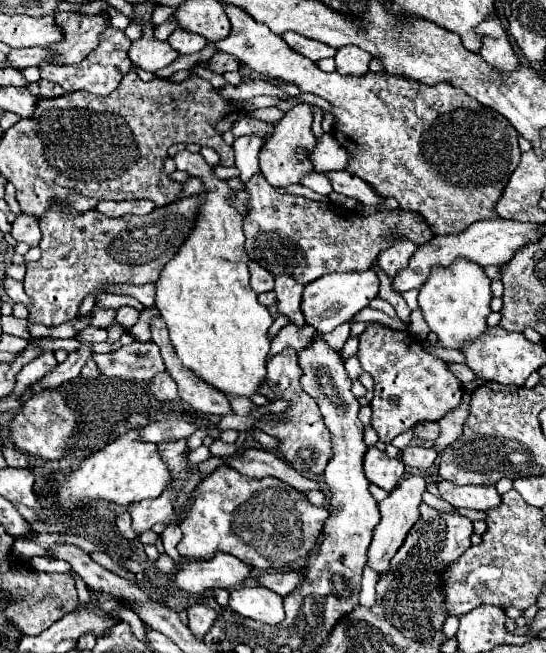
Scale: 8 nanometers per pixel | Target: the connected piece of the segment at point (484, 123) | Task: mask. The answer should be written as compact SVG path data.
M227 5L227 17L231 19L231 35L215 43L215 47L235 55L239 63L261 75L293 83L303 91L311 91L329 101L333 105L331 115L335 117L333 137L349 155L345 169L375 187L375 193L383 195L383 199L393 197L401 209L419 213L431 227L433 235L459 233L465 231L473 221L497 217L495 205L521 159L517 131L503 115L481 105L469 95L463 95L463 91L457 91L447 83L427 87L389 73L367 73L363 77L343 77L337 71L323 73L315 63L311 63L311 59L295 53L265 23L255 23L247 11Z

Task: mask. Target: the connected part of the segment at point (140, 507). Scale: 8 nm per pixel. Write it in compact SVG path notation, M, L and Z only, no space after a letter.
M173 483L163 491L163 495L155 499L145 499L133 503L127 511L133 517L133 529L141 535L143 531L151 529L155 523L169 523L173 519L173 503L177 499L177 491Z

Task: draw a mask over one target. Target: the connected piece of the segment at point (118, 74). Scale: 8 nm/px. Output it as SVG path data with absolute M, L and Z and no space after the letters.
M107 27L101 33L99 45L83 59L83 63L73 65L73 67L69 67L69 65L53 67L53 65L43 63L39 67L41 69L41 79L59 83L67 93L71 93L71 91L89 91L89 93L95 93L95 95L101 95L101 97L111 95L111 91L117 89L117 85L123 79L123 75L131 69L131 59L127 57L129 45L131 45L131 41L125 37L124 31L114 27Z

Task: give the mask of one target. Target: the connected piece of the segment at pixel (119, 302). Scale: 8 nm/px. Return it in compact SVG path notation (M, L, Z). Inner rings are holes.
M110 293L103 294L103 298L99 298L96 301L96 306L99 308L113 308L115 310L121 306L131 306L140 312L145 309L145 307L134 297L128 295L115 295Z

